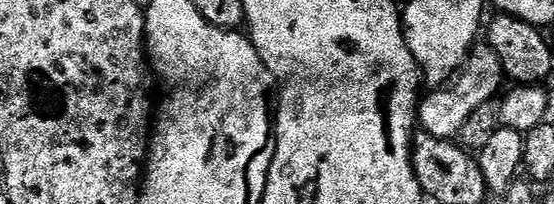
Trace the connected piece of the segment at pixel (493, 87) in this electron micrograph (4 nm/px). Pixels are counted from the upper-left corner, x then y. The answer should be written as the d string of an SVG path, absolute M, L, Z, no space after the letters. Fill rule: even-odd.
M487 43L474 44L456 77L457 82L454 85L449 85L446 89L437 89L434 93L426 92L420 102L420 128L432 137L456 138L456 133L472 119L473 113L479 112L493 96L496 98L502 92L501 84L506 84L507 81L503 67L499 63L499 55L495 55L495 51Z

